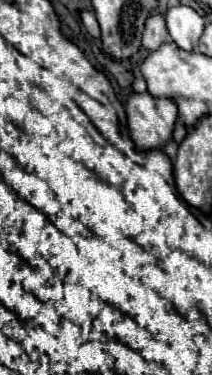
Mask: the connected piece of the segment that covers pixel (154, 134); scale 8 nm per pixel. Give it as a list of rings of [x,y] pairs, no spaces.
[[[131,93],[125,105],[127,131],[139,149],[159,149],[173,133],[177,121],[177,105],[173,99]]]

